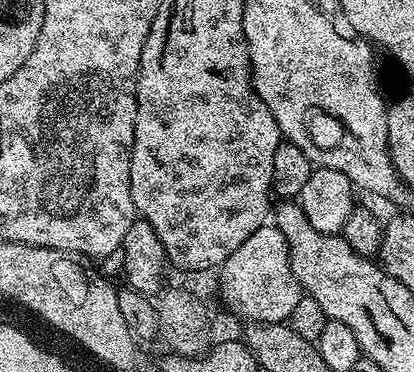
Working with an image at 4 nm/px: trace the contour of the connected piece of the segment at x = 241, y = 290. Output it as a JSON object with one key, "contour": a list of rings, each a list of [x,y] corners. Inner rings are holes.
{"contour":[[[263,223],[228,259],[220,266],[222,274],[218,277],[218,285],[222,288],[222,297],[230,304],[230,309],[234,313],[239,313],[242,317],[247,317],[247,322],[260,325],[276,325],[289,322],[292,311],[296,311],[296,303],[304,296],[298,280],[294,278],[294,272],[290,266],[290,248],[284,239],[284,235],[273,223]]]}

